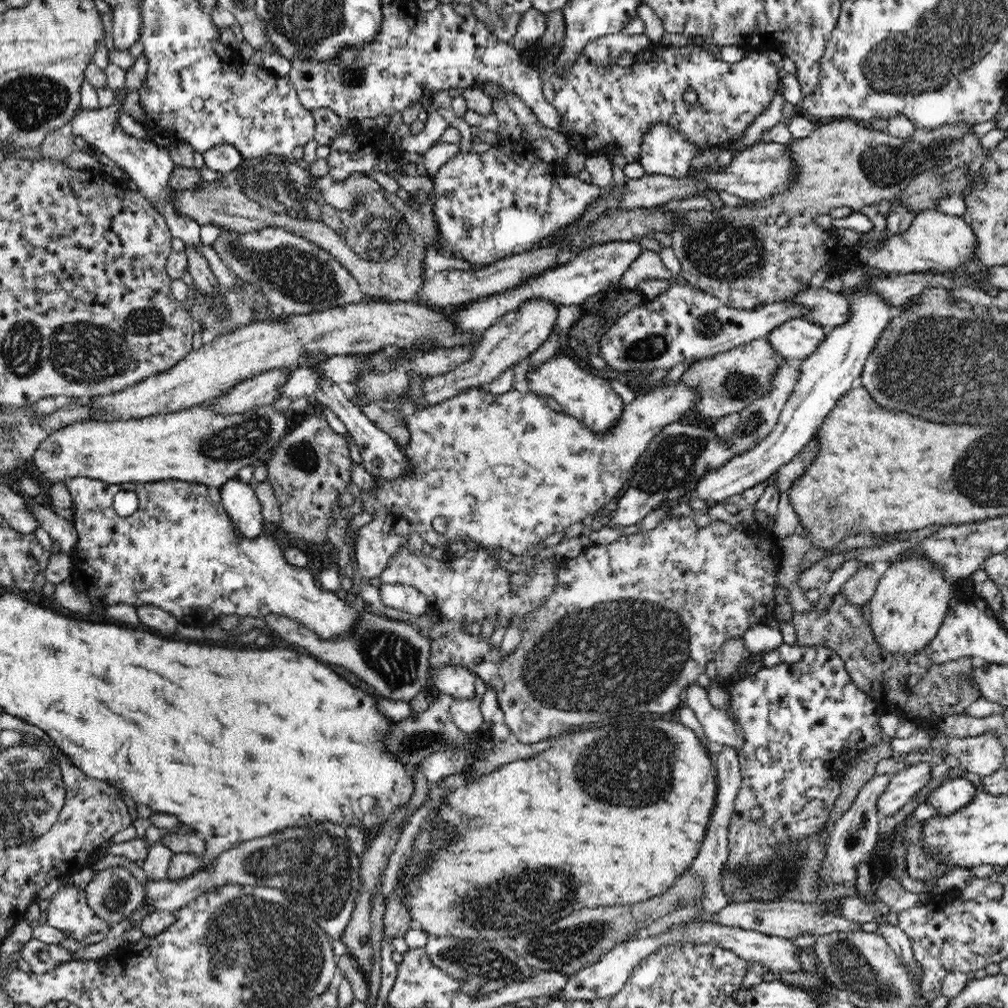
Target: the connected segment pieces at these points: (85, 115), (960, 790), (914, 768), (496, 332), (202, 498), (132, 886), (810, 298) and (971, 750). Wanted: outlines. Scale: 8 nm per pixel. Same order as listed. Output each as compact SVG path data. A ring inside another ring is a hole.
M146 53L140 54L134 61L134 64L125 70L126 84L123 89L119 90L115 95L115 103L109 107L99 107L98 109L88 110L78 107L77 116L71 121L73 136L81 136L87 143L94 145L102 154L106 154L110 160L113 160L118 166L125 170L129 175L129 179L135 185L135 188L143 196L144 199L156 210L162 217L166 218L166 225L170 227L170 233L181 244L190 244L194 249L202 251L204 259L208 262L212 273L216 276L220 285L233 289L238 282L238 278L232 274L218 256L218 253L211 246L203 245L200 239L200 228L192 218L180 214L175 210L175 206L171 206L171 196L168 179L171 178L172 171L176 168L174 161L171 159L170 151L167 147L156 145L152 140L140 140L138 137L128 134L119 124L118 117L122 113L121 103L128 92L137 91L144 86L147 77L148 61Z
M956 777L944 780L938 788L929 792L925 804L933 806L936 813L942 817L950 816L950 814L956 814L958 810L962 810L962 806L966 806L972 801L975 794L972 782L964 777Z
M922 761L916 765L906 766L891 777L886 790L876 800L876 809L880 817L891 817L910 802L930 781L932 762Z
M536 298L536 300L526 300L524 304L520 304L512 312L506 312L500 320L496 320L482 334L482 338L478 340L478 346L473 350L473 355L471 359L468 359L468 362L458 365L456 369L449 373L439 374L430 377L429 381L421 382L423 400L428 405L435 405L467 389L489 385L509 366L515 365L530 356L549 339L556 326L559 307L557 304L553 304L551 300Z
M85 477L67 479L64 484L68 487L72 497L72 521L77 532L77 543L72 556L70 556L71 564L73 565L70 577L73 579L72 584L76 587L76 590L87 596L85 605L91 606L93 612L102 613L108 606L114 606L115 604L129 604L135 607L154 605L177 617L179 623L186 624L186 626L199 626L200 628L218 621L227 614L238 614L238 616L242 617L254 616L254 618L263 619L266 614L280 614L302 623L307 629L314 631L320 639L324 640L350 634L359 621L359 612L354 611L350 605L346 604L345 600L340 599L335 592L328 592L318 588L318 584L316 584L316 580L308 568L290 565L286 561L282 548L276 544L274 538L257 536L253 539L247 539L240 534L240 531L236 530L232 519L225 511L221 501L221 494L216 487L182 481L181 479L163 479L158 482L108 483ZM120 491L135 492L138 497L136 512L124 518L118 516L112 506L114 496Z
M124 866L98 871L84 888L92 910L107 919L128 919L144 901L144 887Z
M808 284L784 301L808 306L808 320L828 330L841 325L849 317L849 301L845 294L831 292L823 287L815 288Z
M992 732L968 738L949 738L946 750L955 756L959 769L978 776L988 776L1001 768L1004 747Z

